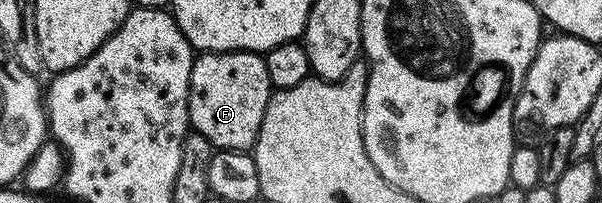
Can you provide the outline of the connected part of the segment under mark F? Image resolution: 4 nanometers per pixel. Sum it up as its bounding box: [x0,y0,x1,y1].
[189,50,273,151]

